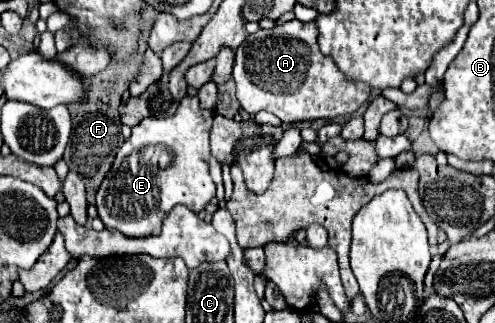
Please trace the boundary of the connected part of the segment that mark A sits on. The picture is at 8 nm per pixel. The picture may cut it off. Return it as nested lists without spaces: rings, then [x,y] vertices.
[[[286,22],[272,30],[258,30],[236,48],[236,62],[232,78],[236,82],[236,98],[248,114],[268,110],[282,122],[304,120],[332,120],[336,116],[356,112],[370,96],[364,82],[346,80],[328,56],[318,48],[318,28],[314,22]]]

